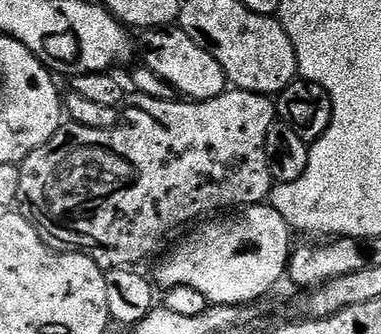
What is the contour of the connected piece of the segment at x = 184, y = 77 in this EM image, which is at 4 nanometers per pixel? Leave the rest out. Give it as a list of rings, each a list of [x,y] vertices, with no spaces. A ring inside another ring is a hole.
[[[165,27],[163,29],[145,29],[138,37],[138,57],[142,60],[143,68],[154,71],[170,87],[176,90],[181,98],[190,101],[205,101],[222,95],[230,85],[228,76],[222,71],[218,59],[210,55],[186,31],[179,27]],[[140,37],[140,41],[139,41]]]

